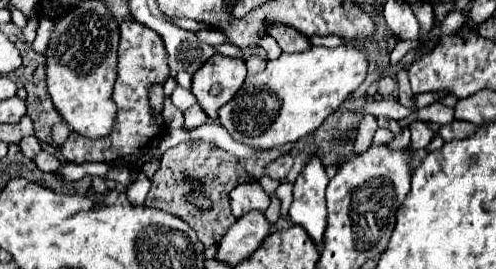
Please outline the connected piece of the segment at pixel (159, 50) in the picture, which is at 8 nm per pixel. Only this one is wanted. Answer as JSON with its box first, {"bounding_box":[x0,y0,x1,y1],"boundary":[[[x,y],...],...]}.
{"bounding_box":[62,20,170,164],"boundary":[[[122,20],[120,22],[120,46],[118,46],[118,78],[114,84],[114,102],[118,106],[116,112],[116,126],[110,136],[90,140],[82,138],[78,132],[70,132],[68,140],[62,144],[62,154],[66,160],[82,164],[82,162],[108,162],[116,160],[118,156],[126,156],[136,152],[138,148],[148,146],[156,136],[164,132],[162,116],[154,116],[148,102],[148,86],[150,84],[164,84],[170,74],[168,68],[168,54],[164,42],[160,40],[158,32],[146,28],[136,20]]]}

